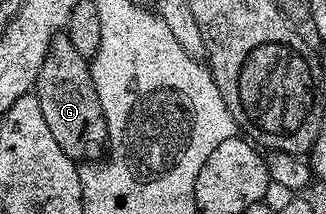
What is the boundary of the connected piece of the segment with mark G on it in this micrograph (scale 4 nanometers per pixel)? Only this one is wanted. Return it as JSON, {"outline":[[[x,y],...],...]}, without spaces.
{"outline":[[[60,34],[52,40],[45,54],[45,62],[41,62],[41,70],[35,79],[33,94],[41,102],[41,114],[45,114],[45,123],[53,139],[61,150],[65,150],[70,160],[95,162],[104,155],[107,122],[91,77],[91,65],[88,57],[78,53],[66,35]]]}

